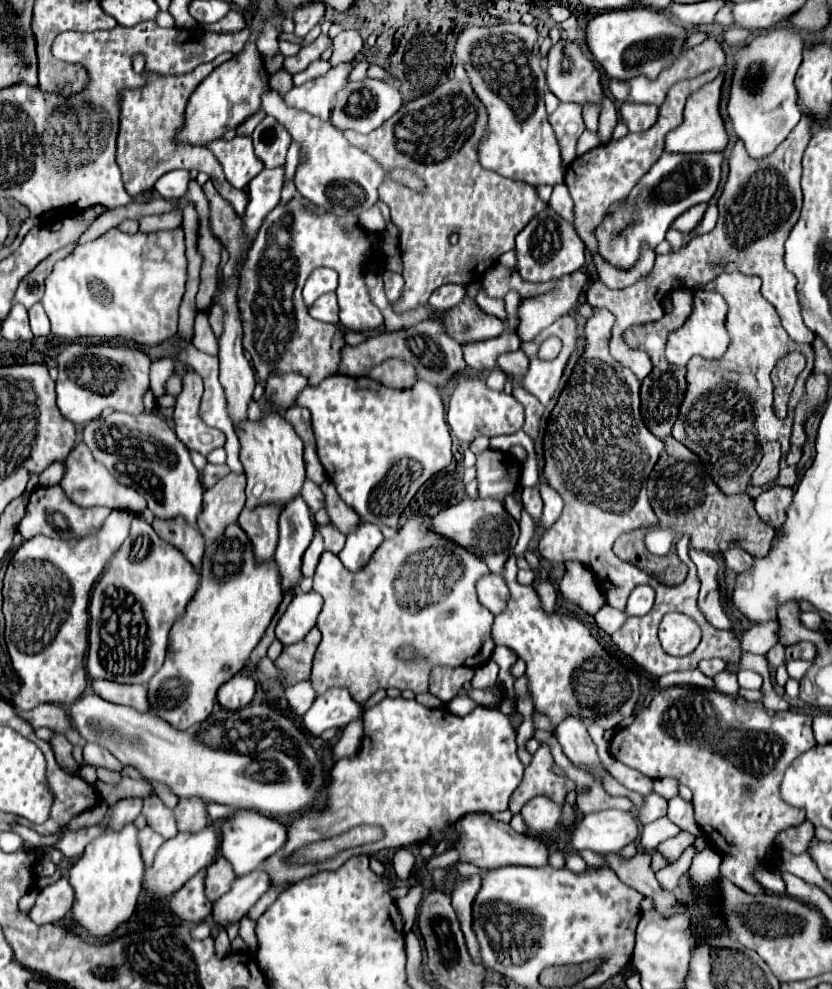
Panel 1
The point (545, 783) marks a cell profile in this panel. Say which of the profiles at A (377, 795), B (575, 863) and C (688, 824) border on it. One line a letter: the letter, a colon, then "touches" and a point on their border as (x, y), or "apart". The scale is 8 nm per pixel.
A: touches (516, 788)
B: apart
C: apart

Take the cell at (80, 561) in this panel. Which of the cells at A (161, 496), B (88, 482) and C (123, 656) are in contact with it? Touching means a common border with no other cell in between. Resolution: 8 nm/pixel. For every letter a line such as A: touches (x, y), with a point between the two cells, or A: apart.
A: apart
B: touches (124, 509)
C: touches (90, 596)

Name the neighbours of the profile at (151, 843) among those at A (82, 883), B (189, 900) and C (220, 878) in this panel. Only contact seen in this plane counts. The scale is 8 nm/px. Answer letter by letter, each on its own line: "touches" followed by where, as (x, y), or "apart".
A: touches (140, 849)
B: apart
C: apart

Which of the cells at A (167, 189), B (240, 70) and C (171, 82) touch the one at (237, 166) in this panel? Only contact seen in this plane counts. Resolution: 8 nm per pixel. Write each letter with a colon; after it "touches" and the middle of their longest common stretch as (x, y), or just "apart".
A: apart
B: touches (215, 139)
C: touches (222, 170)

